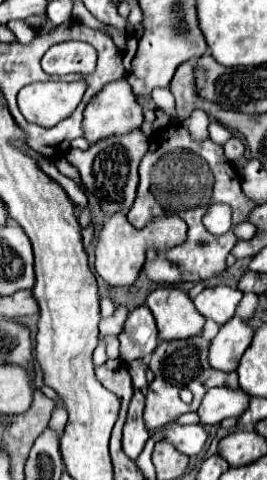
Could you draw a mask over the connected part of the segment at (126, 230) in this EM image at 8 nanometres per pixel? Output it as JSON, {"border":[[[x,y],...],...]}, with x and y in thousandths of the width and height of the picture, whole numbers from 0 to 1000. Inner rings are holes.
{"border":[[[438,442],[401,454],[401,463],[371,483],[371,500],[356,513],[356,563],[416,596],[483,596],[521,575],[551,521],[625,525],[633,517],[685,508],[693,496],[700,496],[700,467],[670,450],[596,450],[588,458],[573,454],[543,475],[506,475],[476,463],[468,446]]]}

